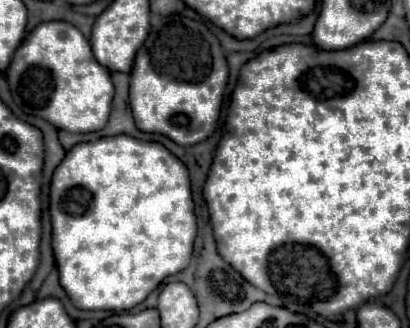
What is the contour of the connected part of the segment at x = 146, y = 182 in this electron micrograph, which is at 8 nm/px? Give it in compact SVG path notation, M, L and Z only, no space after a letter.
M118 134L110 138L100 138L96 142L84 142L76 144L66 158L60 162L60 166L54 170L52 184L50 184L50 216L52 216L52 250L56 256L56 266L60 272L60 284L68 292L72 304L80 310L130 310L136 304L144 302L146 296L160 286L160 282L166 276L172 276L180 270L184 270L190 264L192 250L194 250L194 238L198 232L196 226L196 214L194 214L194 200L190 190L190 178L188 168L162 144L158 142L142 142L138 138L132 138L128 134Z

